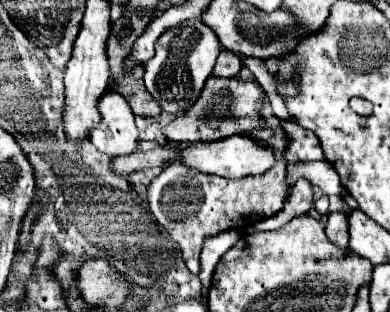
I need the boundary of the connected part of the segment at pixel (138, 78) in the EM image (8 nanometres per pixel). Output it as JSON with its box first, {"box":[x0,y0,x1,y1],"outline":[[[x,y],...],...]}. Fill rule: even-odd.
{"box":[110,65,162,117],"outline":[[[138,65],[138,69],[132,69],[130,73],[120,71],[120,75],[112,75],[110,89],[120,93],[130,103],[134,115],[156,117],[156,115],[160,115],[162,109],[160,109],[158,101],[154,101],[154,97],[150,97],[148,89],[144,87],[142,73],[144,73],[142,65]]]}

